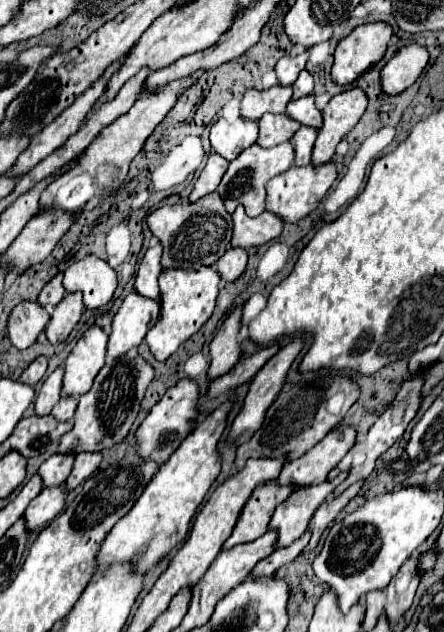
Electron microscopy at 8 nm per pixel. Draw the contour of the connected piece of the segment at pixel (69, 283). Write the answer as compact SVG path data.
M90 254L64 272L64 290L82 292L88 310L106 306L116 290L116 272L98 256Z

